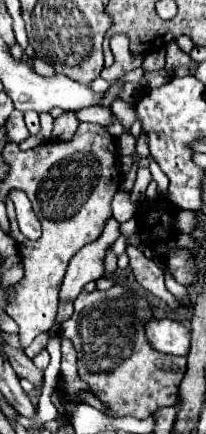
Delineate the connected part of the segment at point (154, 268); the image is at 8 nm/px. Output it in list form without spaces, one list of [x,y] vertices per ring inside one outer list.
[[[128,247],[126,253],[128,253],[128,257],[130,257],[130,267],[132,267],[132,271],[134,271],[136,281],[138,281],[146,291],[150,291],[150,293],[156,295],[158,299],[166,301],[168,307],[176,309],[178,305],[176,305],[174,295],[164,287],[164,273],[162,273],[162,269],[160,269],[152,259],[148,259],[142,251],[138,251],[138,249],[134,249],[134,247]]]

